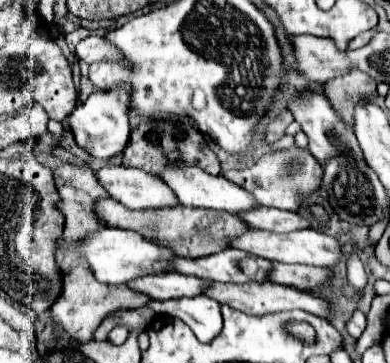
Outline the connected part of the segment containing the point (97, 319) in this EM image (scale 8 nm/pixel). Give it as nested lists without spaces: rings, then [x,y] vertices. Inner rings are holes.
[[[58,249],[56,251],[56,263],[60,267],[62,273],[62,293],[60,297],[52,303],[50,313],[52,313],[52,321],[54,325],[64,331],[66,335],[70,335],[76,343],[88,343],[92,341],[92,335],[96,331],[96,327],[102,323],[102,319],[114,311],[114,309],[136,309],[142,307],[148,297],[132,291],[124,285],[104,285],[98,283],[90,271],[90,267],[80,259],[80,255],[76,255],[70,249]]]

